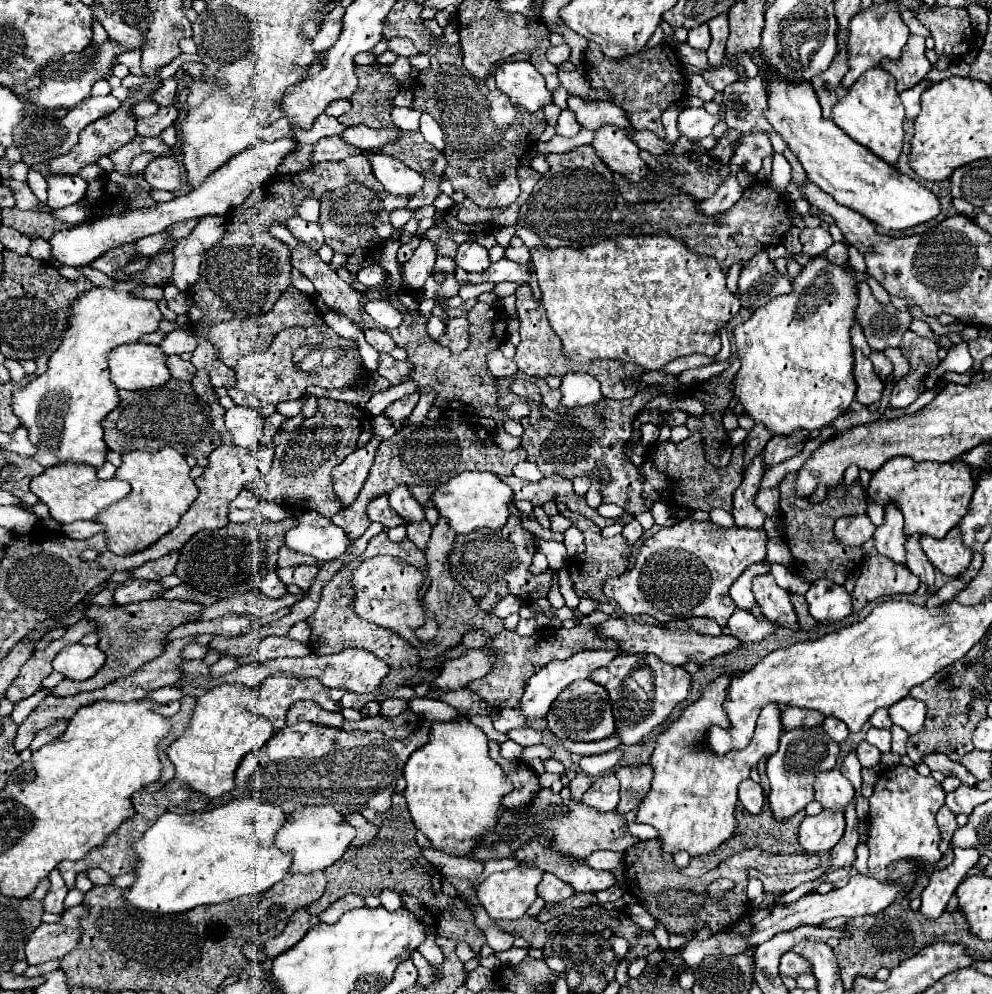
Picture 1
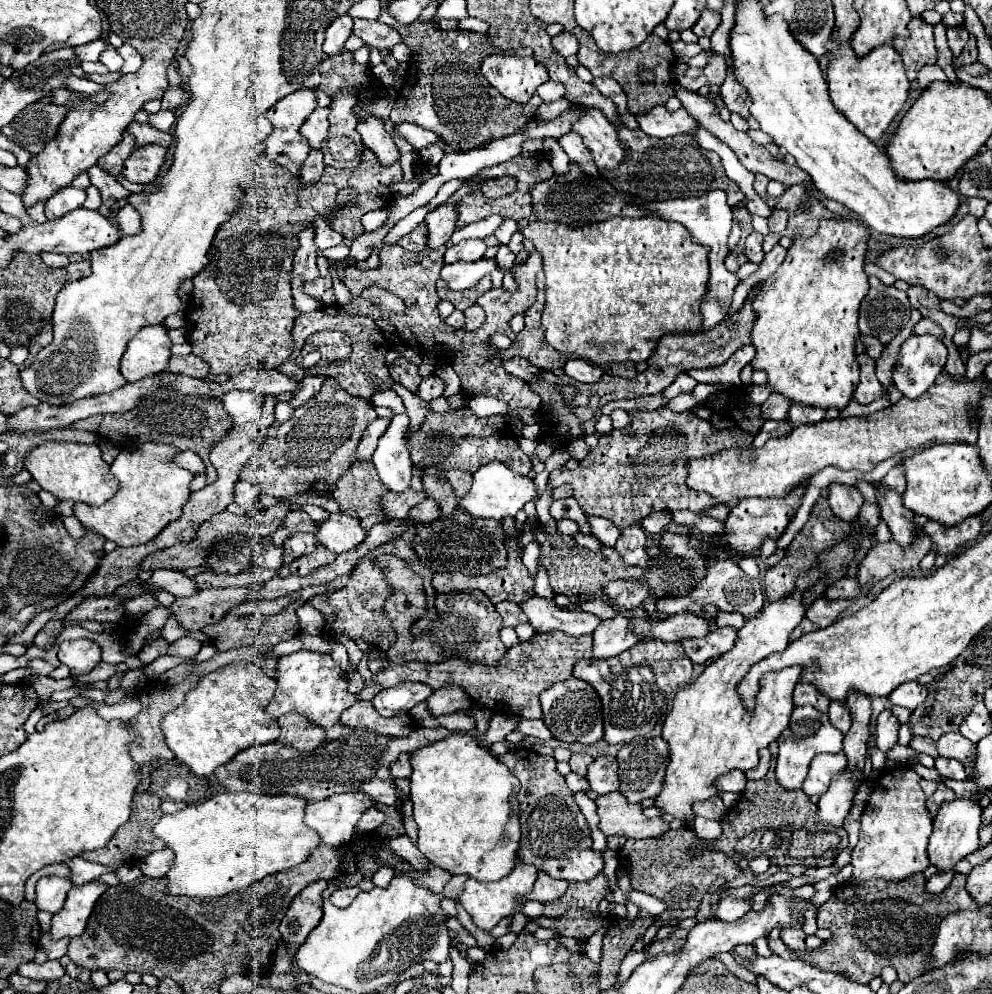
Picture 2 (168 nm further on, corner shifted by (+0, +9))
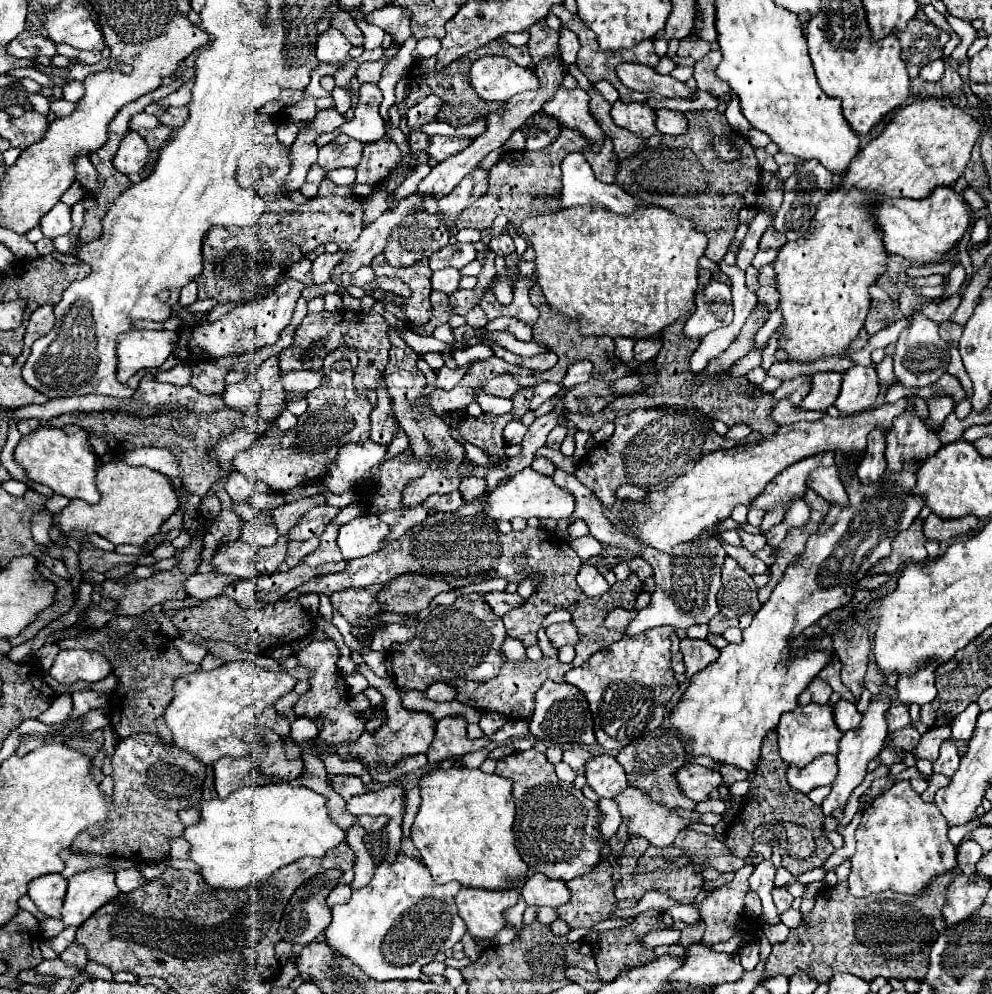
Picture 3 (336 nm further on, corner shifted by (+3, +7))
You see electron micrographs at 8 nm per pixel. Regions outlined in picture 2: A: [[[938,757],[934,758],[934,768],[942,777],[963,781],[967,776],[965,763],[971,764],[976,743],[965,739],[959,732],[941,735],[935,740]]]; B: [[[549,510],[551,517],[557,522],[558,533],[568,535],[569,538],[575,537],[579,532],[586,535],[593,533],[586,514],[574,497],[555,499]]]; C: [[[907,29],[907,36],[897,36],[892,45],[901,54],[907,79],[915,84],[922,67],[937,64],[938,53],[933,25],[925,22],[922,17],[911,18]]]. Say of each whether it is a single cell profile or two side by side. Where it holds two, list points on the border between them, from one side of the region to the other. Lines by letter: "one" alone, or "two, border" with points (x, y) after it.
A: two, border (938, 756), (956, 758), (964, 764)
B: two, border (556, 521), (563, 517), (570, 518), (576, 523), (580, 531)
C: one

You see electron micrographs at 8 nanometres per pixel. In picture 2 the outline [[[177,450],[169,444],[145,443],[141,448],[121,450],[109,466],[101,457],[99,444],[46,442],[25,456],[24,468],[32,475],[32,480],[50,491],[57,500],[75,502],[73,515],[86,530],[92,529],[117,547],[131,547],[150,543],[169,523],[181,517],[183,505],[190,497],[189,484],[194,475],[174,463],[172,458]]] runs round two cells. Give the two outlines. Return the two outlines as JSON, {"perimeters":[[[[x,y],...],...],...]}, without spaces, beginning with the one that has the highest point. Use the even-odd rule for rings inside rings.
{"perimeters":[[[[68,441],[46,442],[35,447],[25,456],[24,468],[32,480],[57,500],[71,500],[92,506],[101,506],[119,491],[119,483],[110,471],[110,466],[101,457],[99,444],[84,444]]],[[[145,443],[141,448],[121,450],[111,463],[110,471],[119,483],[119,491],[101,506],[87,505],[75,502],[73,515],[88,529],[102,535],[108,541],[117,544],[117,547],[131,547],[150,543],[169,523],[181,517],[183,505],[190,497],[189,484],[194,475],[177,466],[172,460],[177,448],[163,443]]]]}

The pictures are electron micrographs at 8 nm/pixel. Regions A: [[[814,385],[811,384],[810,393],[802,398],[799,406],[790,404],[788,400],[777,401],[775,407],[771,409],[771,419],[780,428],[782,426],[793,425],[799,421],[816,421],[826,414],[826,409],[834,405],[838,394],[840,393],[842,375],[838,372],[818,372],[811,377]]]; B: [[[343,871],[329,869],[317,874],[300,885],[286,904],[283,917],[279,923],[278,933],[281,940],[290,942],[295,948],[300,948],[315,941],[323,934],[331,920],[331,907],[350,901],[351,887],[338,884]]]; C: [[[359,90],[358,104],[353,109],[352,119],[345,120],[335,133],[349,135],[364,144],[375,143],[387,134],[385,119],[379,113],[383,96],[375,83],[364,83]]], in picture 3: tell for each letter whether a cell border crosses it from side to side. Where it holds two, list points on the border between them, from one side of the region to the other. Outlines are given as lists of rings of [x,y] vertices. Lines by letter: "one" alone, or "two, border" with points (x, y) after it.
A: two, border (798, 407), (812, 410), (825, 413)
B: two, border (337, 883), (326, 895), (325, 900), (330, 907)
C: one

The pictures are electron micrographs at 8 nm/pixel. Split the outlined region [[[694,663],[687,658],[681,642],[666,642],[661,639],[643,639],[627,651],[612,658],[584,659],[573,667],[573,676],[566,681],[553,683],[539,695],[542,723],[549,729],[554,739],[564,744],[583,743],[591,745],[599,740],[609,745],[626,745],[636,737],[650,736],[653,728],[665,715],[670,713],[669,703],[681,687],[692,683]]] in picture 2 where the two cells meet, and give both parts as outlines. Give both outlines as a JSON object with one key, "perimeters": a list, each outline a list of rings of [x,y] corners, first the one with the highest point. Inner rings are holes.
{"perimeters":[[[[643,639],[627,651],[612,658],[584,659],[577,661],[573,667],[573,676],[589,683],[597,691],[602,703],[603,740],[609,745],[620,743],[626,745],[636,737],[650,736],[653,728],[665,715],[670,713],[669,703],[681,687],[692,683],[694,663],[687,658],[681,642],[666,642],[661,639]]],[[[571,677],[566,681],[553,683],[539,695],[542,710],[542,723],[549,729],[554,739],[564,744],[583,743],[591,745],[603,740],[602,703],[597,691],[581,679]]]]}

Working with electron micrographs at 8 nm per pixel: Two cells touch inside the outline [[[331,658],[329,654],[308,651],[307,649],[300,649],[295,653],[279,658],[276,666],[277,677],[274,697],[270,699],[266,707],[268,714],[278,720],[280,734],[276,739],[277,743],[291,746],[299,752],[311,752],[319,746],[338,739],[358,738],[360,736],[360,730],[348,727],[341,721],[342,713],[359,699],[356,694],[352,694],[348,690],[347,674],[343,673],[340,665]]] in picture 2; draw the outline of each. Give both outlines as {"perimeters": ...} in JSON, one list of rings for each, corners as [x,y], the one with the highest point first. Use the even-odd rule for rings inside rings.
{"perimeters":[[[[300,649],[279,658],[274,697],[266,707],[268,714],[276,719],[288,713],[295,713],[303,715],[314,726],[325,729],[322,745],[346,737],[360,736],[360,730],[348,727],[341,721],[342,713],[359,699],[348,690],[347,674],[343,673],[340,665],[331,658],[329,654],[307,649]]],[[[288,713],[277,720],[280,728],[277,743],[291,746],[299,752],[311,752],[322,746],[325,729],[314,726],[303,715]]]]}

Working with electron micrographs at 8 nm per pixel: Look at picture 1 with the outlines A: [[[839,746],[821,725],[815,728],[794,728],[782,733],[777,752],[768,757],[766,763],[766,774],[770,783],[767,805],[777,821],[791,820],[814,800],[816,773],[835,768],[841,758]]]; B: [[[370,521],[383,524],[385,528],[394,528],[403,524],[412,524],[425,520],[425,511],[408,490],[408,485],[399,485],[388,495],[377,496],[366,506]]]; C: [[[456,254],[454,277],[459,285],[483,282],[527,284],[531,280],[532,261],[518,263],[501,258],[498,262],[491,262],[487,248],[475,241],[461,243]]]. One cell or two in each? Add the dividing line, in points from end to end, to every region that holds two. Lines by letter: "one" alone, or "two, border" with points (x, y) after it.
A: one
B: two, border (388, 495), (388, 504), (406, 523)
C: two, border (492, 263), (479, 272), (469, 272), (462, 267), (456, 267)

